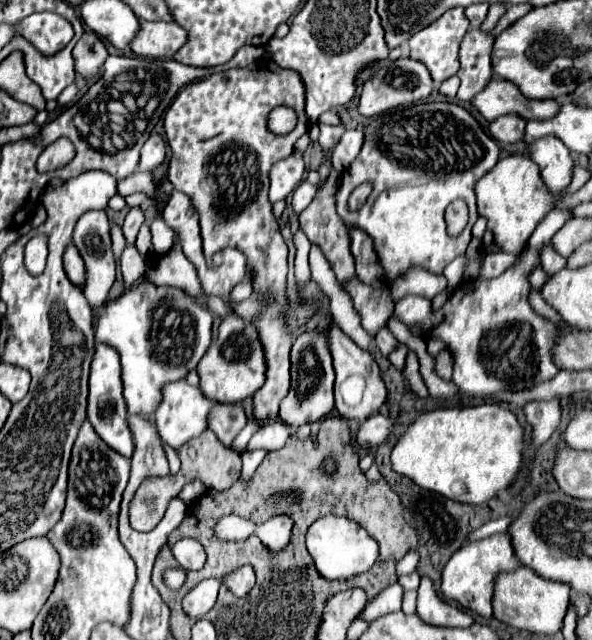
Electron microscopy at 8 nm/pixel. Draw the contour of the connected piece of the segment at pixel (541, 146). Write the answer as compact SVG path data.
M548 136L530 146L530 156L540 166L540 176L548 190L560 198L572 182L574 160L570 156L570 150L566 150L558 138Z

